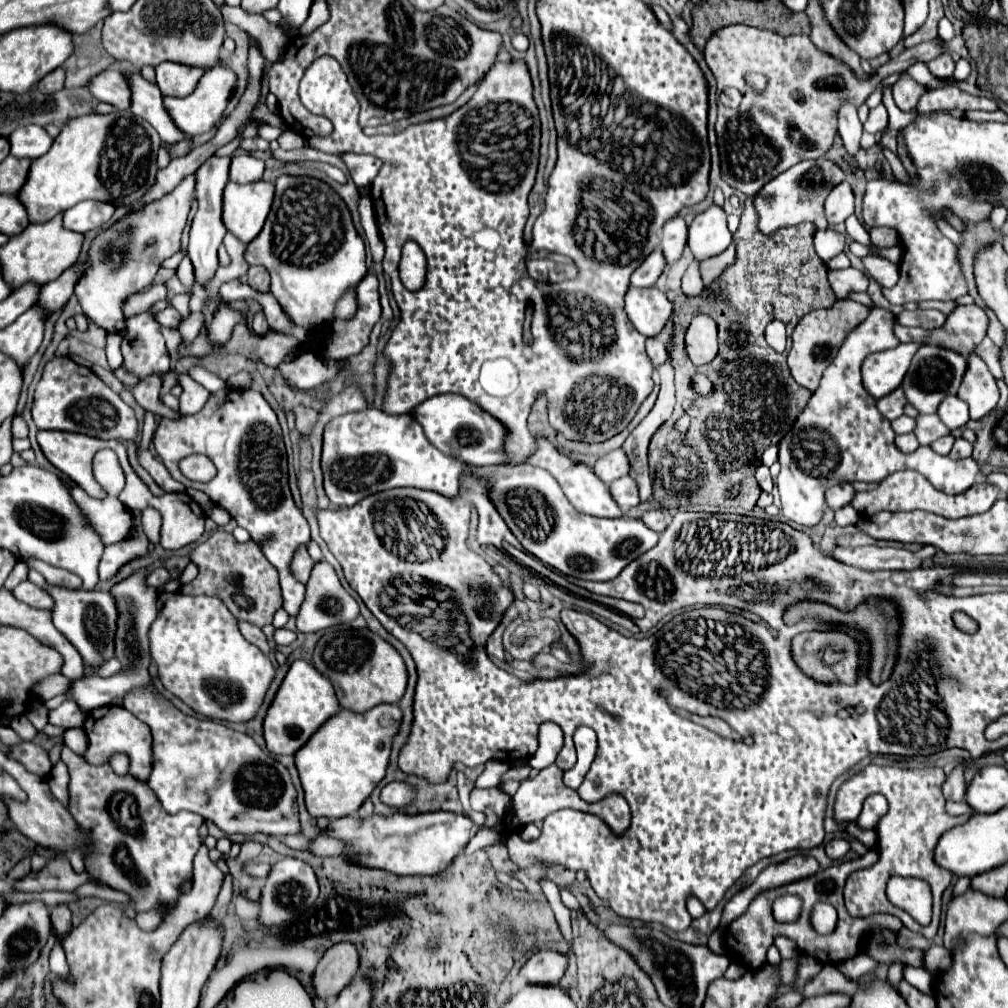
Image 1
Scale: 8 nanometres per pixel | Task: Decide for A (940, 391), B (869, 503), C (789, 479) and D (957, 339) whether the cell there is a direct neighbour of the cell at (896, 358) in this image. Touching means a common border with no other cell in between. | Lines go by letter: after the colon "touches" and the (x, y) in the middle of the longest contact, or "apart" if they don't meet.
A: touches (909, 365)
B: apart
C: touches (861, 365)
D: touches (910, 342)

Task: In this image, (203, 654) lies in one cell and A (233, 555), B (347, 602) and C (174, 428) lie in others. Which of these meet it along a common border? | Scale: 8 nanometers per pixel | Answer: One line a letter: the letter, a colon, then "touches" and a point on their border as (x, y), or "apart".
A: touches (214, 597)
B: apart
C: apart

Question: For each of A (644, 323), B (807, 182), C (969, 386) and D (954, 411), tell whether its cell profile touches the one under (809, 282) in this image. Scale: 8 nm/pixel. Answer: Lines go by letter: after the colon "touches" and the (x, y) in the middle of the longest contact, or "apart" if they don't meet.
A: touches (672, 306)
B: touches (779, 229)
C: apart
D: apart

